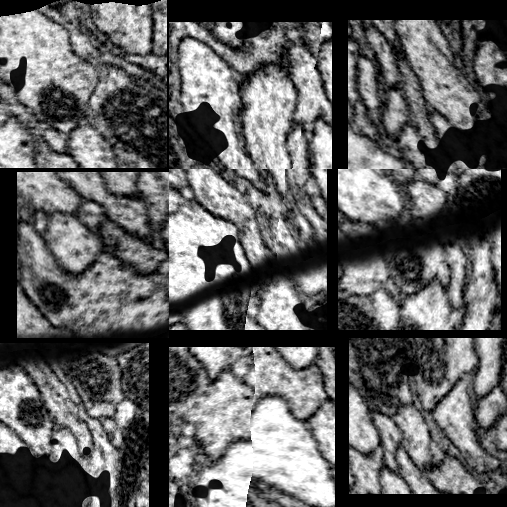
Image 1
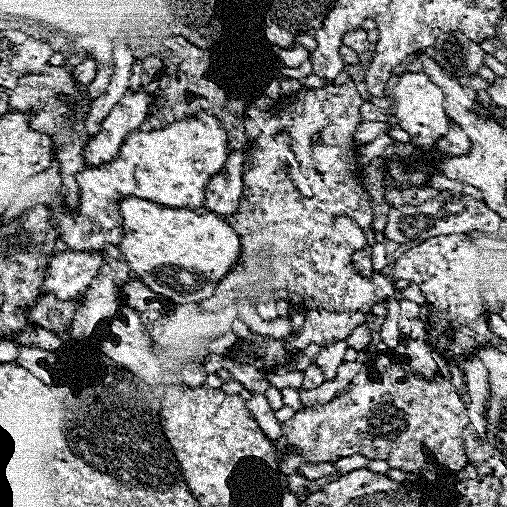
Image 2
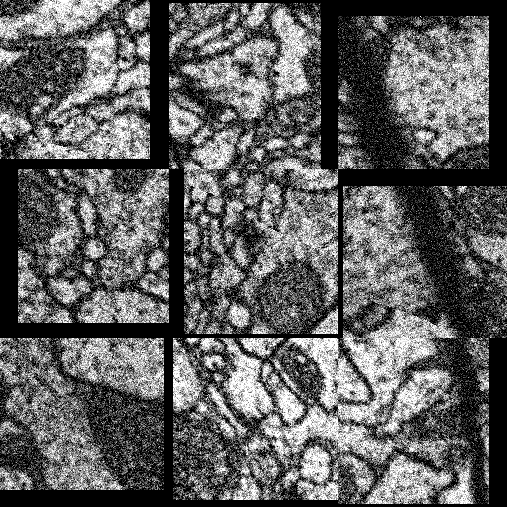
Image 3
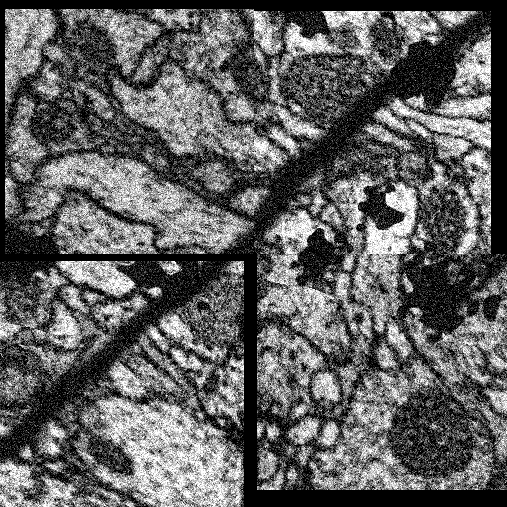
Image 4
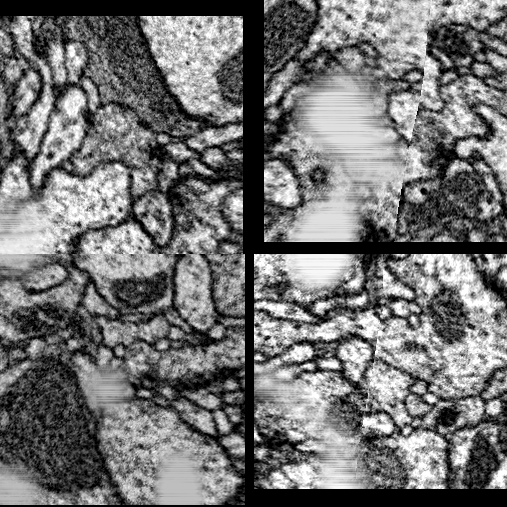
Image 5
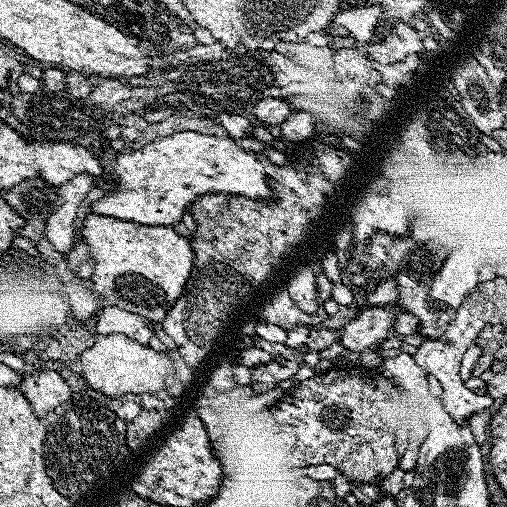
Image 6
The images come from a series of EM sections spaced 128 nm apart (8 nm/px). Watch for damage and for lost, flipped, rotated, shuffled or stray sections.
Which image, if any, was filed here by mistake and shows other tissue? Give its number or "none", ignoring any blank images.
1

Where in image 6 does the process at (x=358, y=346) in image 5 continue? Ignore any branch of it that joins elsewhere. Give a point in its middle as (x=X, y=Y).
(x=372, y=326)

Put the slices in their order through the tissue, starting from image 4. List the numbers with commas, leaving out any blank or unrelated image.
4, 6, 3, 2, 5

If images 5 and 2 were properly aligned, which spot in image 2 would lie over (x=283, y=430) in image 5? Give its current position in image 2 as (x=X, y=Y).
(x=325, y=440)

